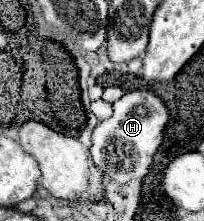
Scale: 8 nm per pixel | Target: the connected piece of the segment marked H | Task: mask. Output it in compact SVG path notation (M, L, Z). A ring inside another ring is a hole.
M133 90L123 94L113 104L113 116L99 122L91 132L91 158L95 166L113 182L127 184L147 176L155 152L163 142L163 132L169 122L165 102L149 90Z

